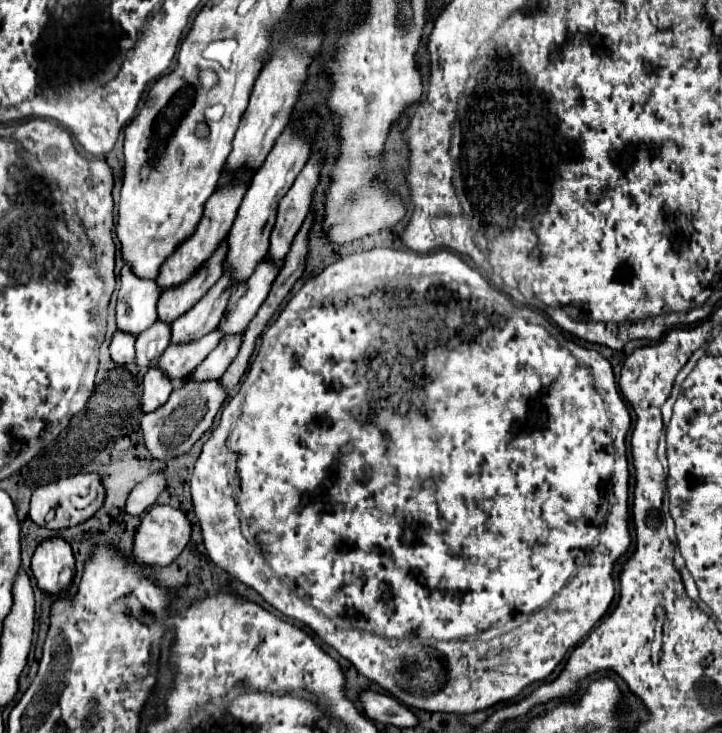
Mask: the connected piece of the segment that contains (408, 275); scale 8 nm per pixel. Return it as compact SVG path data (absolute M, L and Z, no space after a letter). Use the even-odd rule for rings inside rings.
M360 239L345 245L335 244L337 247L340 246L339 252L343 252L343 247L349 247L349 257L345 256L345 259L329 265L317 277L309 279L301 287L301 291L293 299L289 299L289 303L283 307L283 311L280 311L275 323L269 329L266 329L261 336L261 345L256 357L250 364L247 379L241 383L237 395L232 397L232 400L223 407L221 423L211 431L211 437L203 445L203 453L199 455L199 459L195 463L193 477L191 477L191 497L193 497L193 505L195 505L195 515L201 523L201 533L203 533L207 553L213 559L215 565L225 569L229 575L233 575L241 583L253 587L269 605L273 605L285 617L291 617L291 619L305 623L327 645L331 645L341 657L349 659L357 667L359 673L363 673L371 681L379 683L397 701L411 705L411 707L417 707L417 709L423 709L423 711L473 713L473 711L487 709L487 707L491 707L499 701L505 701L505 699L519 695L521 689L525 689L527 685L531 685L535 681L543 681L547 675L553 673L553 669L559 665L559 661L565 657L565 653L575 643L579 643L595 627L595 623L607 613L607 609L613 601L613 595L615 595L615 585L613 585L613 577L611 577L615 561L627 551L627 547L631 543L629 525L627 525L627 481L629 481L629 473L627 473L627 455L625 455L625 437L627 437L627 429L629 429L627 419L631 419L631 417L629 417L629 411L627 411L623 399L617 393L611 363L601 353L585 349L585 347L573 343L571 339L563 337L563 333L557 329L557 325L547 321L539 311L533 311L533 309L527 309L527 307L525 309L515 307L511 303L509 295L496 288L481 273L479 263L478 268L469 267L465 256L455 255L451 251L435 251L435 253L427 253L427 255L421 255L421 253L401 255L401 253L413 253L413 251L395 251L395 249L375 247L375 249L357 253L360 252ZM241 527L247 529L251 539L247 539L243 535Z

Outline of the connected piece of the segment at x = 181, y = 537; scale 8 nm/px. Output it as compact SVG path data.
M155 505L147 511L135 535L135 561L153 567L165 567L185 549L189 539L191 539L191 521L187 519L187 515L171 505Z

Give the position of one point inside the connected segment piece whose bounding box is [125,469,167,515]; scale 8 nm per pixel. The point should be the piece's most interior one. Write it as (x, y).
(145, 493)

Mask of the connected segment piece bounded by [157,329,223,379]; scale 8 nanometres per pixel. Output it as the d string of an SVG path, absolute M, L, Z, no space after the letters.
M213 329L211 333L189 341L189 343L171 343L159 359L161 371L171 379L183 379L195 371L195 367L217 347L221 339L221 329Z

